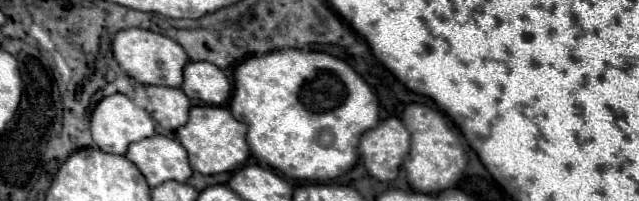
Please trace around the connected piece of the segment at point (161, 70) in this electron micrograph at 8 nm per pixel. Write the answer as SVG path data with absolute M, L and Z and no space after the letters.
M143 28L119 30L113 38L113 56L117 64L133 80L141 84L159 84L159 86L173 86L173 88L181 86L181 72L183 66L189 62L185 50L175 40Z

